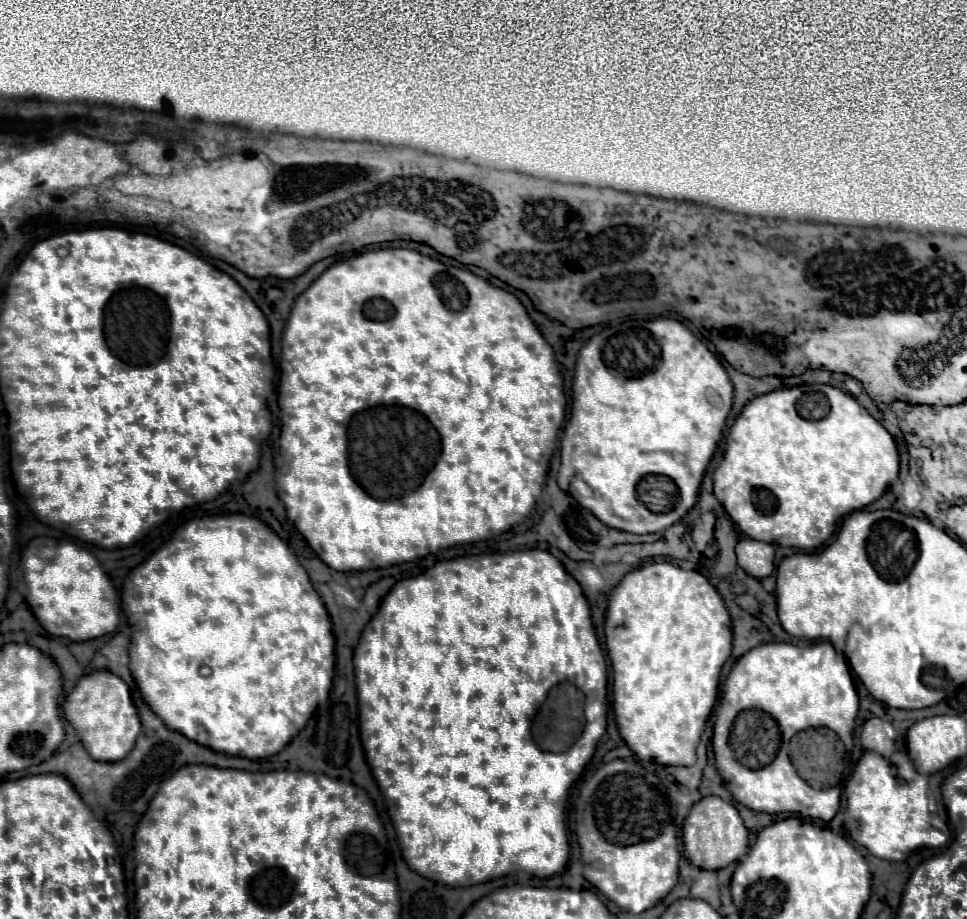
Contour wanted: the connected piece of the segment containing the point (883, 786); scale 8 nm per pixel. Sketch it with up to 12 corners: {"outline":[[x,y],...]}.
{"outline":[[864,752],[846,828],[884,860],[942,848],[928,780]]}

